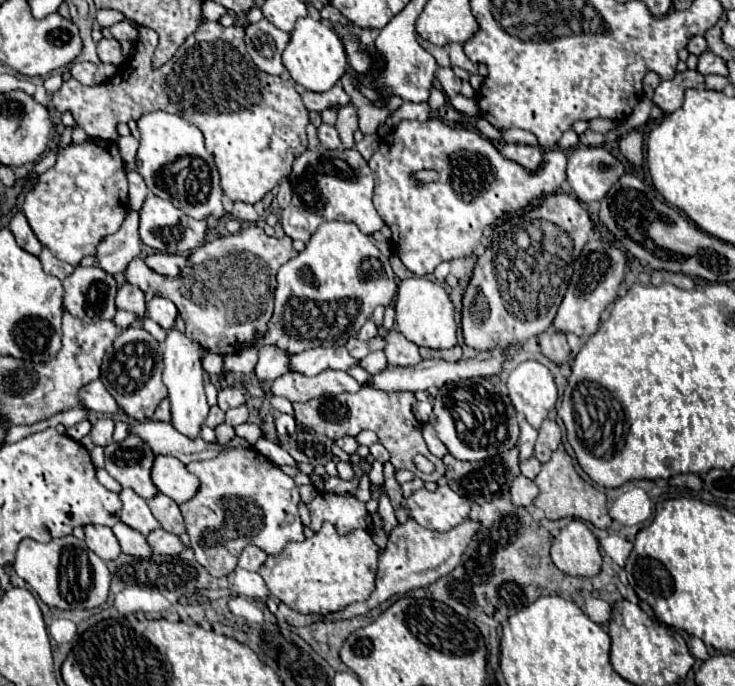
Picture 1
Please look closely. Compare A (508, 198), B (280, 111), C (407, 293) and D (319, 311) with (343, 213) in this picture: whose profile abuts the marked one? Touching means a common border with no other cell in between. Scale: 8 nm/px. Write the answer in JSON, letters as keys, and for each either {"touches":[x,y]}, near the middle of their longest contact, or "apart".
{"A":{"touches":[373,195]},"B":{"touches":[293,161]},"C":"apart","D":{"touches":[342,221]}}

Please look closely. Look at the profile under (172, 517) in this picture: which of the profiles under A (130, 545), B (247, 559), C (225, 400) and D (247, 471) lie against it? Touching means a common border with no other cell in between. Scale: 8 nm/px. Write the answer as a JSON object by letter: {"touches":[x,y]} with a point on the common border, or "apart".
{"A":"apart","B":"apart","C":"apart","D":{"touches":[182,517]}}

